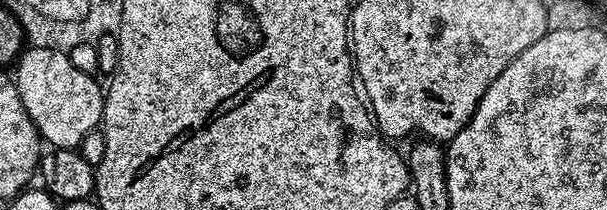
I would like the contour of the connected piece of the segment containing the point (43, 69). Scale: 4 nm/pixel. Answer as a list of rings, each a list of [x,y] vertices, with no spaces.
[[[27,46],[16,60],[16,82],[20,101],[24,101],[24,109],[28,109],[28,117],[36,125],[39,136],[46,139],[54,149],[77,149],[88,137],[88,133],[99,130],[102,122],[102,100],[104,98],[103,84],[98,84],[98,79],[88,73],[82,73],[70,60],[69,54],[56,49],[34,48]]]

